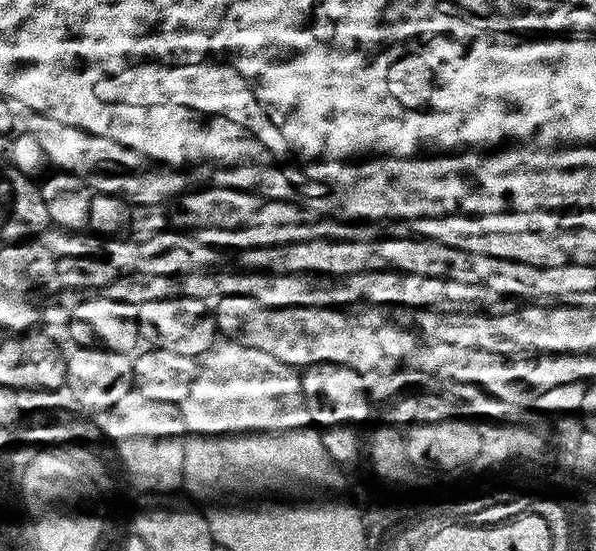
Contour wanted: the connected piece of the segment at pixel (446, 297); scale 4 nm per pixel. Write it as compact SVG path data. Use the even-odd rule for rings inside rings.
M205 270L203 272L191 272L190 274L138 274L126 272L117 274L110 286L102 286L98 295L102 298L110 298L110 302L126 302L127 304L142 305L146 302L158 302L166 298L194 298L205 302L215 301L221 296L245 296L254 298L254 302L262 302L262 306L271 308L293 308L294 306L306 306L307 308L346 308L356 306L360 302L368 302L370 306L384 306L380 304L396 304L406 306L408 310L418 308L430 308L437 312L446 313L486 313L488 316L501 316L515 312L518 300L512 296L504 296L487 286L477 284L465 284L456 280L440 279L439 277L424 277L420 274L406 274L405 272L364 271L343 277L317 276L305 274L303 276L277 276L274 272L250 272L247 270L235 270L236 272L220 272L221 270Z

